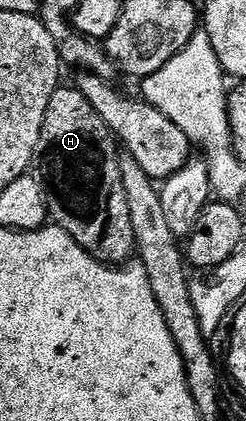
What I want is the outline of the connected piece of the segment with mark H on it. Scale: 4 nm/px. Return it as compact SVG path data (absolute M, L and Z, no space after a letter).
M59 87L52 99L48 99L48 111L44 111L44 127L40 127L40 143L36 143L36 173L46 195L46 212L49 220L68 231L68 235L72 235L72 239L76 239L76 243L88 251L88 255L103 265L115 267L127 264L136 253L128 195L124 195L124 181L120 171L121 161L116 138L104 119L100 119L96 107L84 99L77 87Z

